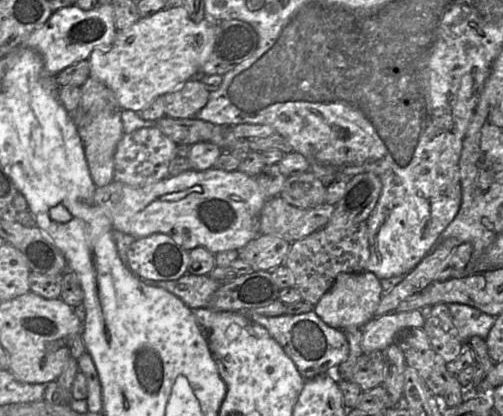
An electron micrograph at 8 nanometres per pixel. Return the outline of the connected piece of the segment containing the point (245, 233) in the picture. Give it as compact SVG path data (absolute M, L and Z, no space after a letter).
M209 168L203 171L189 170L175 177L167 177L144 187L132 187L118 181L111 181L103 187L97 187L94 203L105 209L113 228L135 238L146 237L154 233L170 236L182 248L191 251L204 247L217 254L228 250L240 251L259 232L259 216L267 197L263 194L255 177L235 170L231 172Z

